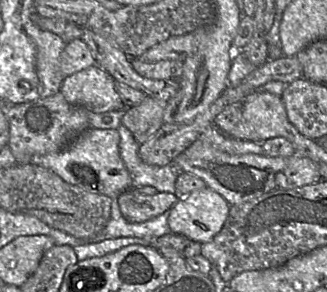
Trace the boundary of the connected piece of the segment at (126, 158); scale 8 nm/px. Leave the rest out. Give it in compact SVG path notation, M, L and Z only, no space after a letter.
M123 125L117 129L120 135L120 156L131 175L131 188L154 187L158 192L175 192L175 183L180 170L170 163L165 166L148 165L138 154L140 144Z

